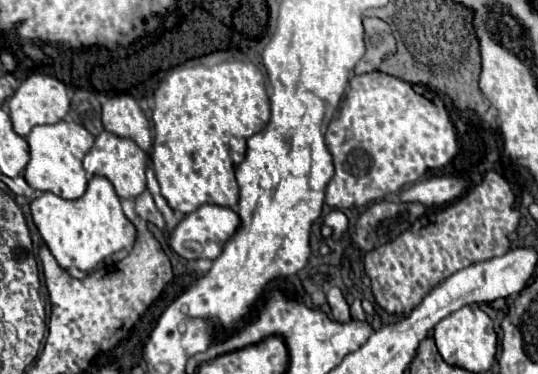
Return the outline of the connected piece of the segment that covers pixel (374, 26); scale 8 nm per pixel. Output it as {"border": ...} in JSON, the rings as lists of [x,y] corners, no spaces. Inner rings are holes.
{"border":[[[364,19],[364,41],[366,41],[366,55],[360,59],[360,63],[356,65],[354,73],[362,75],[362,73],[370,73],[376,71],[376,67],[380,65],[380,61],[384,59],[384,55],[390,51],[396,51],[396,41],[392,35],[392,29],[388,23],[384,23],[382,19]]]}

